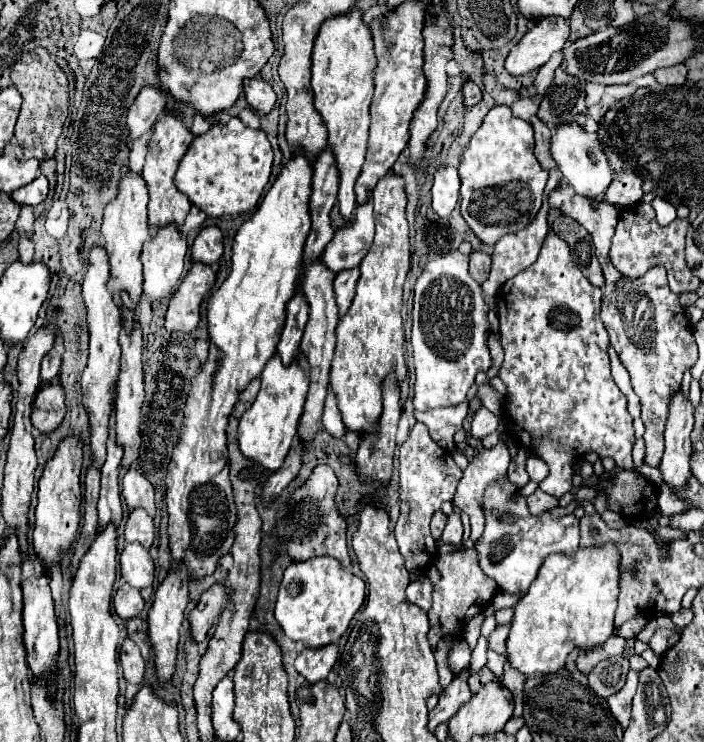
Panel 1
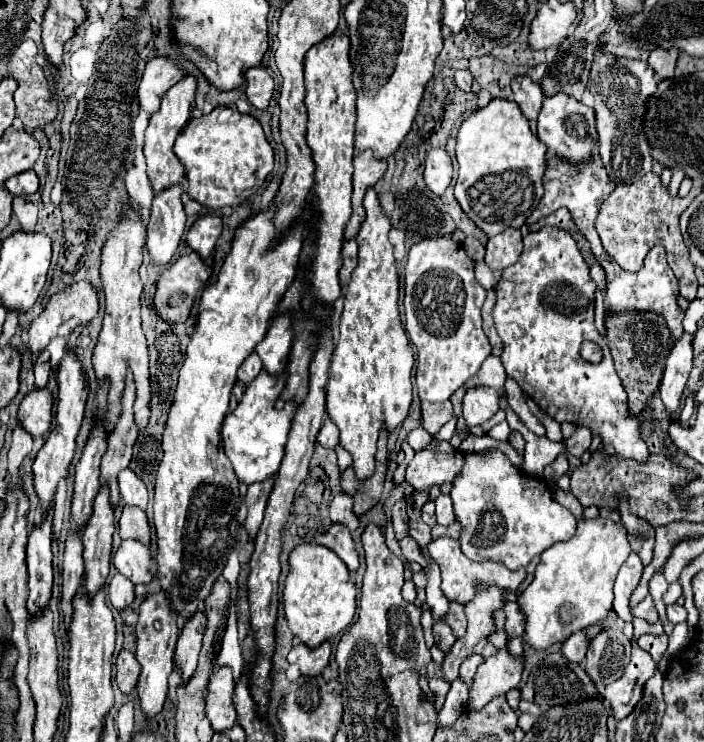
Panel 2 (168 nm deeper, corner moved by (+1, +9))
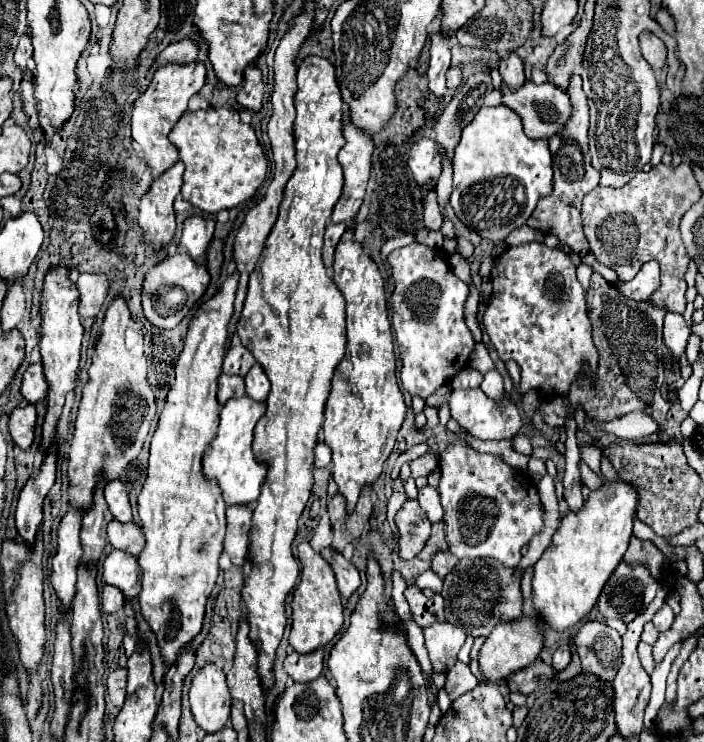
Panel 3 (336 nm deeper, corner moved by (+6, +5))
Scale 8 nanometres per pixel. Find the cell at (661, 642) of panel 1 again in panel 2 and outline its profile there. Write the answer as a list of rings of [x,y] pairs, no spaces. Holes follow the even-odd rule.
[[[643,600],[643,602],[639,602],[637,606],[629,606],[629,610],[631,610],[631,614],[633,614],[635,618],[643,618],[643,620],[647,620],[649,624],[655,624],[655,622],[657,622],[655,602]]]

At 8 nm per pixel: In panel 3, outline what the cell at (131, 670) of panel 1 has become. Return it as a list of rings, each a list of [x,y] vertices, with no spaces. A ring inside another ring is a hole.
[[[116,668],[108,674],[106,680],[108,686],[108,698],[116,708],[122,708],[124,696],[126,696],[126,668]]]

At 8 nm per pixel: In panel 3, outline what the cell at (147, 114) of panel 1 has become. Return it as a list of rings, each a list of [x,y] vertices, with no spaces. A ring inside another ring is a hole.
[[[194,40],[174,42],[164,52],[160,52],[160,56],[156,58],[156,62],[150,68],[150,78],[164,64],[190,64],[190,62],[196,60],[196,56],[198,56],[198,44]]]

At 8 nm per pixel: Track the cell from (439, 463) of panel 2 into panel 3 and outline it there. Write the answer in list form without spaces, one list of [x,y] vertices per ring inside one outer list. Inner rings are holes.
[[[424,454],[416,460],[410,460],[410,470],[412,470],[412,478],[418,476],[428,476],[430,472],[434,472],[440,466],[440,456],[438,454]]]

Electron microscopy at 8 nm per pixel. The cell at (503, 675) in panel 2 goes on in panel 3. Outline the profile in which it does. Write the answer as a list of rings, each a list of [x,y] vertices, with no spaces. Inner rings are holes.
[[[520,618],[514,622],[502,622],[498,624],[492,634],[486,638],[484,646],[480,648],[478,662],[480,662],[480,672],[484,674],[486,682],[500,682],[508,678],[512,672],[520,672],[528,668],[540,654],[542,650],[542,630],[540,624],[530,620],[530,618]]]

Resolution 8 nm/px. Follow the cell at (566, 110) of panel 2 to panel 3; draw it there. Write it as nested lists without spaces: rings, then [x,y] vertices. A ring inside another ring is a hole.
[[[526,82],[516,92],[510,92],[502,84],[502,90],[504,90],[504,96],[502,96],[504,104],[510,106],[512,110],[516,110],[516,114],[522,118],[522,124],[526,126],[526,134],[534,140],[550,140],[554,134],[562,132],[562,128],[568,124],[568,120],[572,116],[572,102],[568,100],[568,94],[550,82],[544,82],[540,86]]]

